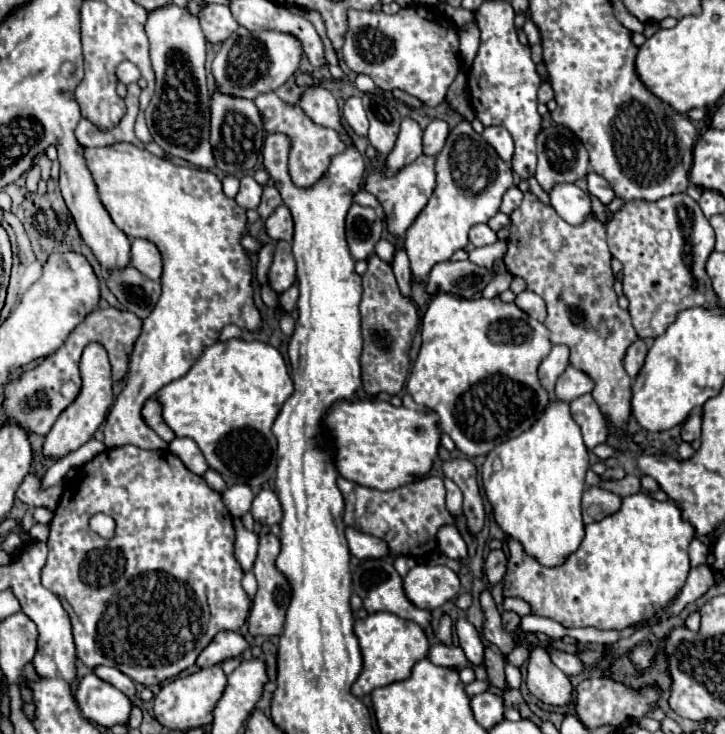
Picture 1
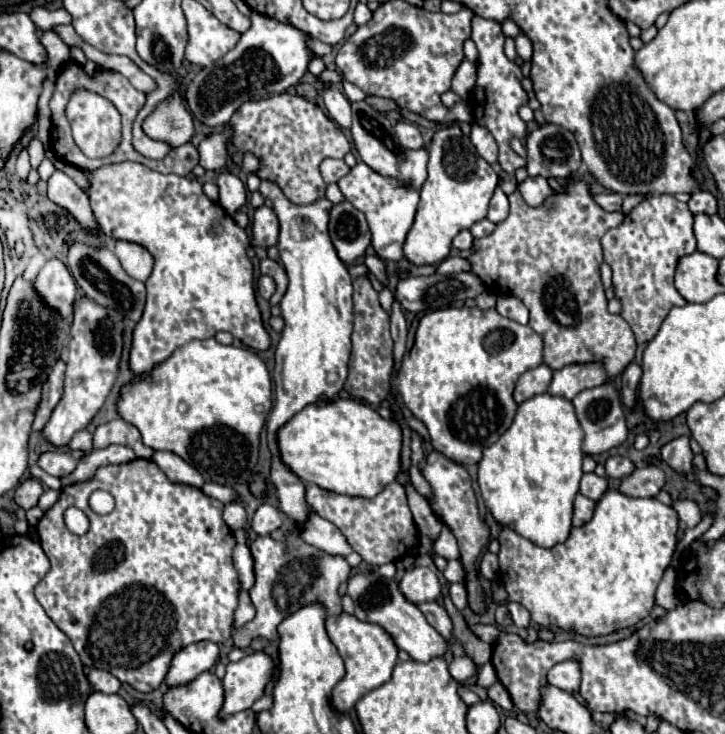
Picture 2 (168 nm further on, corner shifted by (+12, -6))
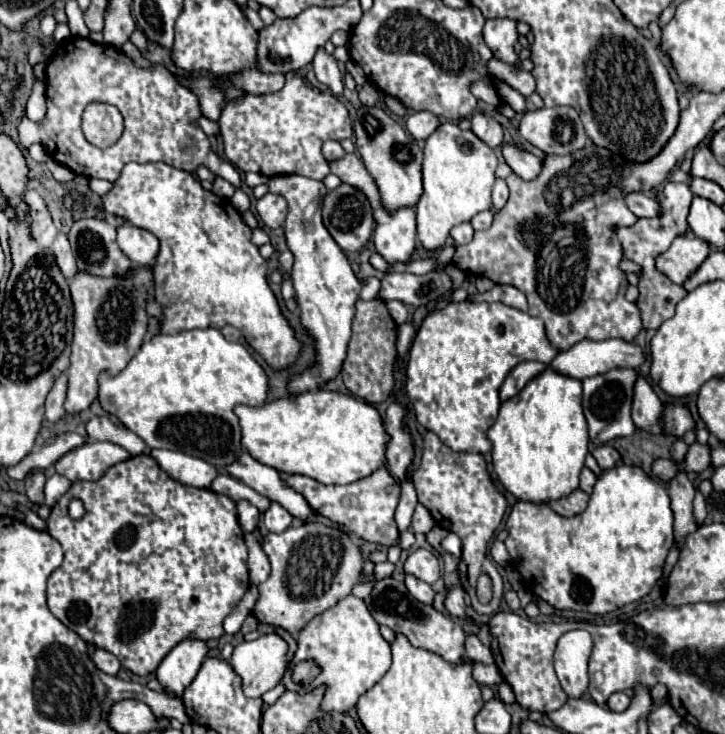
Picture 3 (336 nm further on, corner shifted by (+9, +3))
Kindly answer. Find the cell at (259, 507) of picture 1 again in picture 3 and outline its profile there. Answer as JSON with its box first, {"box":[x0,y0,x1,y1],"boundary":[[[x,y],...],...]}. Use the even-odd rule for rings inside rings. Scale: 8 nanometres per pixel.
{"box":[263,502,293,532],"boundary":[[[271,502],[271,506],[263,512],[263,522],[269,532],[283,532],[285,528],[291,526],[293,516],[281,504]]]}

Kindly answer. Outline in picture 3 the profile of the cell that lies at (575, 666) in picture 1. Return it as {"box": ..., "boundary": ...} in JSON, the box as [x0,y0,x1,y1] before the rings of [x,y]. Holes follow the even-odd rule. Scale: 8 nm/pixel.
{"box":[555,630,591,698],"boundary":[[[585,630],[563,634],[555,650],[555,674],[567,696],[579,698],[587,690],[587,662],[591,656],[591,636]]]}

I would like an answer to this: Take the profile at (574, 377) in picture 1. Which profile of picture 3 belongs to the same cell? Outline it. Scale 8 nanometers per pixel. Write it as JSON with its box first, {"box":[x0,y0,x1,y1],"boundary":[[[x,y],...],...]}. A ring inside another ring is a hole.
{"box":[551,338,643,380],"boundary":[[[619,338],[611,340],[581,340],[567,352],[561,352],[551,362],[551,368],[563,376],[585,380],[589,376],[605,374],[613,368],[639,368],[643,350],[633,342]]]}

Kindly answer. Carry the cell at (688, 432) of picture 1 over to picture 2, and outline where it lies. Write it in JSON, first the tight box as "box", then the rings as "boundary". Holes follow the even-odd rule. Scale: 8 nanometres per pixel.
{"box":[662,437,692,475],"boundary":[[[678,437],[662,447],[662,459],[672,467],[678,475],[688,475],[692,471],[692,449],[688,437]]]}

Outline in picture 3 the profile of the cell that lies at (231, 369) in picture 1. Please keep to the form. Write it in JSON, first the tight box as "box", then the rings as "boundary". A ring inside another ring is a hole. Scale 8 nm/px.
{"box":[99,328,269,472],"boundary":[[[217,328],[189,330],[175,336],[157,334],[141,346],[141,350],[133,356],[123,372],[119,372],[117,376],[101,374],[99,380],[101,406],[117,416],[117,420],[123,422],[125,428],[143,438],[149,448],[185,452],[213,464],[219,472],[225,472],[229,464],[245,454],[245,448],[241,444],[239,418],[233,412],[235,406],[263,406],[269,390],[269,380],[261,364],[249,354],[243,344],[225,340]]]}

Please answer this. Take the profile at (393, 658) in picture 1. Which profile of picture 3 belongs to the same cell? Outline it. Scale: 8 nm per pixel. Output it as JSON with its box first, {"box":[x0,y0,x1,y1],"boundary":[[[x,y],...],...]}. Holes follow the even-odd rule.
{"box":[283,596,391,712],"boundary":[[[347,596],[339,600],[331,610],[325,610],[323,614],[315,616],[299,636],[299,648],[283,676],[283,684],[287,690],[297,690],[298,694],[304,694],[307,690],[313,690],[319,684],[327,684],[325,698],[321,702],[321,708],[325,712],[347,712],[351,710],[359,696],[367,692],[373,684],[381,680],[381,676],[391,666],[391,646],[381,636],[379,624],[371,618],[367,606],[363,600],[355,596]],[[309,660],[315,662],[317,668],[321,668],[319,676],[307,686],[307,684],[295,684],[292,678],[292,670],[295,664]]]}

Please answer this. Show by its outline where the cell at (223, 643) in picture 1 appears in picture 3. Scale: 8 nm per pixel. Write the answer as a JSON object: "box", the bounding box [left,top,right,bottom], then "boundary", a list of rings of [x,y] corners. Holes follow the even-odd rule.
{"box":[157,640,209,696],"boundary":[[[183,640],[179,642],[159,664],[157,680],[177,696],[193,682],[203,660],[209,654],[209,646],[203,640]]]}

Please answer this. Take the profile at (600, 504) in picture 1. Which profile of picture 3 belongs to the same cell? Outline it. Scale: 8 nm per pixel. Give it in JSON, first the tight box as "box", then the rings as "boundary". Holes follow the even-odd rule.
{"box":[547,490,589,516],"boundary":[[[575,490],[571,496],[555,500],[555,502],[547,502],[547,506],[551,510],[555,510],[559,516],[575,516],[581,514],[589,504],[589,496],[583,490]]]}

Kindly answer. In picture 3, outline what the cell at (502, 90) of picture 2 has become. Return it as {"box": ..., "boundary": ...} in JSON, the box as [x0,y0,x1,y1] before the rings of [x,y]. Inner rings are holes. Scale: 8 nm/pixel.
{"box":[483,18,519,66],"boundary":[[[497,18],[497,20],[485,20],[483,26],[483,38],[489,50],[493,52],[495,58],[509,66],[517,66],[519,56],[513,50],[513,44],[517,42],[517,22],[509,18]]]}

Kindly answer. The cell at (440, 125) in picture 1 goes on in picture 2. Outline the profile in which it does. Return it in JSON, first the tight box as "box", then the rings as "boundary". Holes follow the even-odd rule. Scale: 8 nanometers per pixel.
{"box":[352,101,428,189],"boundary":[[[358,101],[352,103],[352,139],[354,145],[358,149],[360,159],[378,175],[384,177],[392,177],[398,183],[404,183],[404,187],[412,187],[412,189],[420,189],[424,179],[426,179],[426,163],[428,163],[428,151],[426,149],[404,149],[400,147],[396,135],[394,135],[394,127],[390,125],[390,121],[386,119],[384,113],[376,111],[374,107],[370,107],[366,101]]]}

